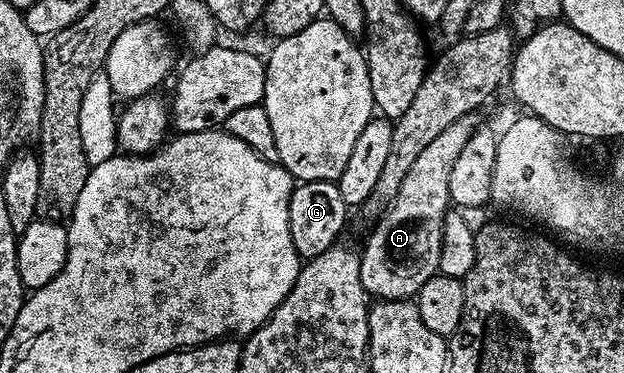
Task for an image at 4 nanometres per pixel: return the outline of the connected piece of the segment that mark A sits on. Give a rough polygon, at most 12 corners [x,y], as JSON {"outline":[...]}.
{"outline":[[477,128],[421,151],[362,246],[361,283],[414,298],[439,273],[449,174]]}

